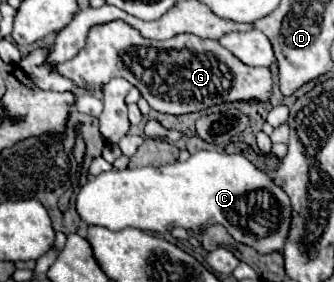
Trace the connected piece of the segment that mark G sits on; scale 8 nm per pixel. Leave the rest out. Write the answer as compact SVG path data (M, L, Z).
M122 20L94 26L86 46L78 56L60 64L58 72L88 90L102 88L112 78L126 78L142 92L142 98L152 110L166 114L188 114L234 100L268 100L272 90L272 74L268 68L246 66L216 40L202 40L190 34L164 42L146 40Z

